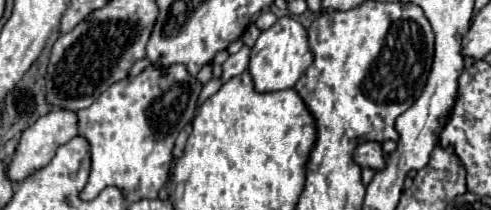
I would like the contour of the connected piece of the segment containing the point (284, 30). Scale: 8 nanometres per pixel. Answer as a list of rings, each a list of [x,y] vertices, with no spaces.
[[[283,16],[277,20],[275,26],[261,32],[255,46],[251,48],[249,74],[253,78],[253,86],[257,92],[287,90],[287,88],[293,88],[293,84],[301,78],[301,74],[305,72],[305,68],[309,68],[311,62],[313,62],[313,56],[309,52],[305,28],[295,18]]]

